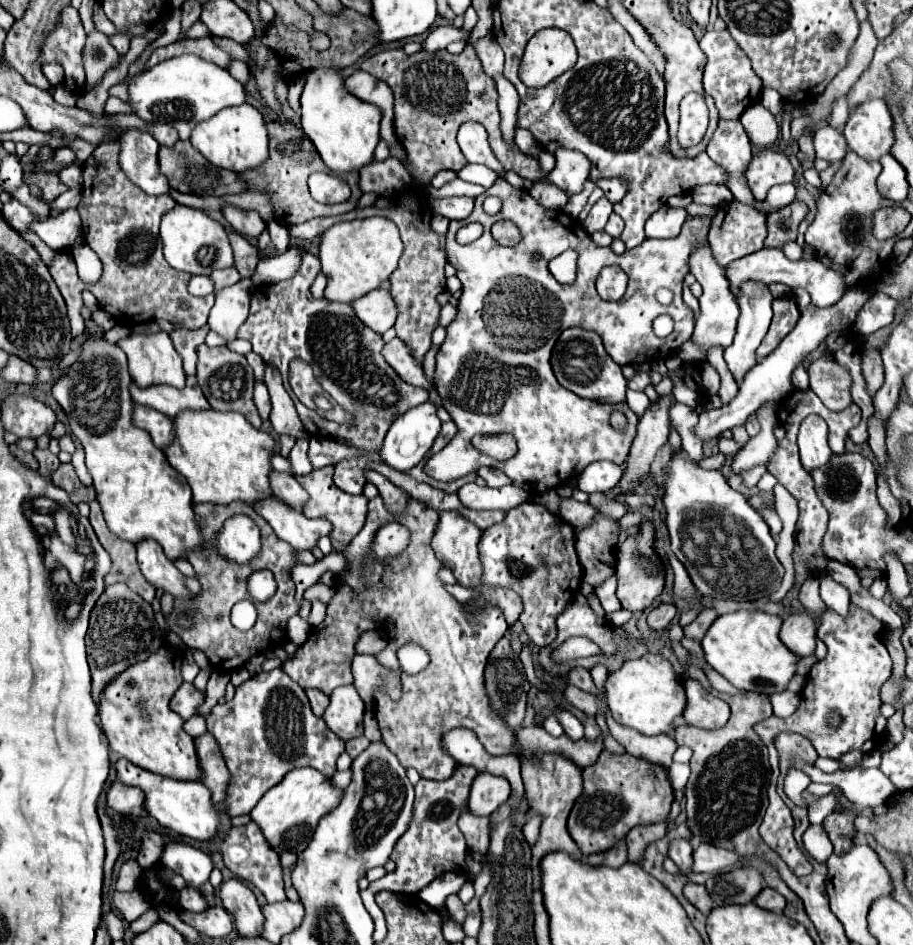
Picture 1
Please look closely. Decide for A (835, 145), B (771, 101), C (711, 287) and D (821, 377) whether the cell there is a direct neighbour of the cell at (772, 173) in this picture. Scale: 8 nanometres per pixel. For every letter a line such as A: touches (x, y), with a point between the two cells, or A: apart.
A: apart
B: apart
C: apart
D: apart

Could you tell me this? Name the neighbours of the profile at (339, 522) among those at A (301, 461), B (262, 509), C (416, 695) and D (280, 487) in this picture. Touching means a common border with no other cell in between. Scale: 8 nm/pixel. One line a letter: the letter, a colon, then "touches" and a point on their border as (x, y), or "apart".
A: touches (304, 474)
B: touches (321, 518)
C: touches (361, 527)
D: touches (304, 489)

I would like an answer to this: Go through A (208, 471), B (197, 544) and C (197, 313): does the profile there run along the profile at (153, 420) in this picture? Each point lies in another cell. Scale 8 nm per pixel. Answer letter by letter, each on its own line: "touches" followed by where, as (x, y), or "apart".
A: touches (173, 434)
B: touches (144, 429)
C: apart

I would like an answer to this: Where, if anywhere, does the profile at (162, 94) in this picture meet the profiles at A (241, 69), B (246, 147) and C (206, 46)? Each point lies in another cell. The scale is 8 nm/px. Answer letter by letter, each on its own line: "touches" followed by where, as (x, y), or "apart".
A: touches (233, 76)
B: touches (214, 114)
C: touches (184, 54)

